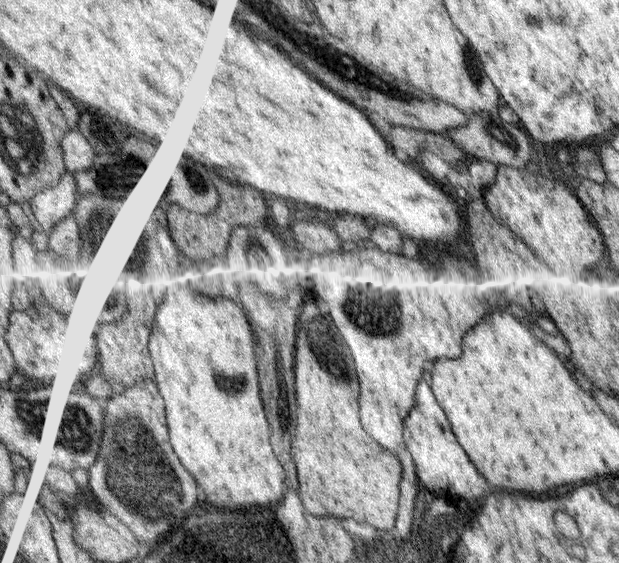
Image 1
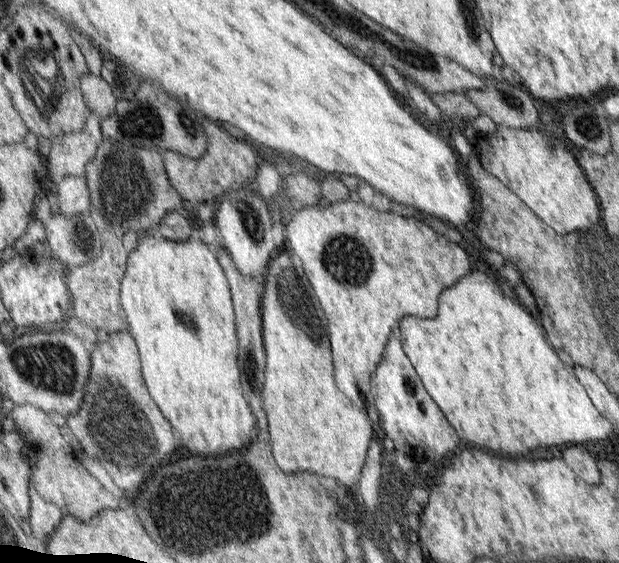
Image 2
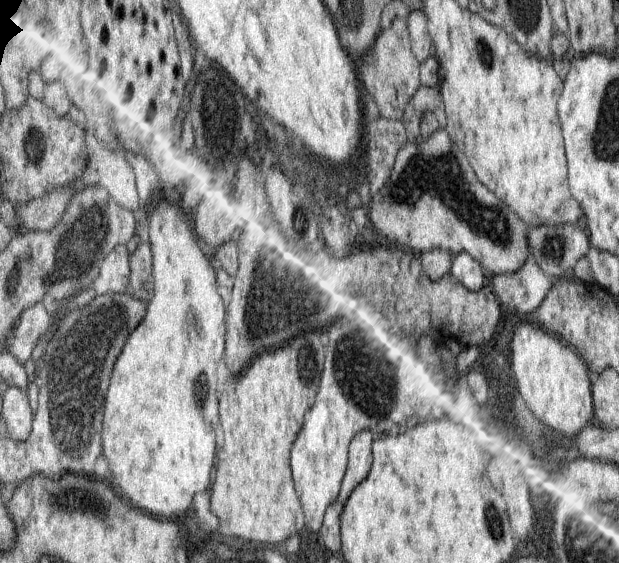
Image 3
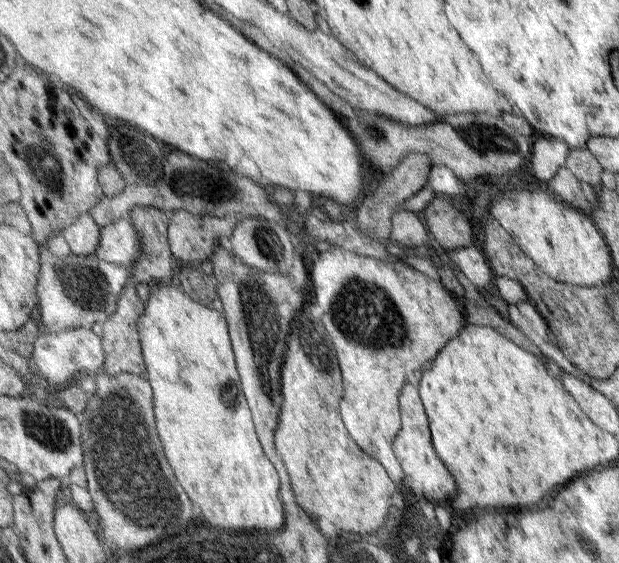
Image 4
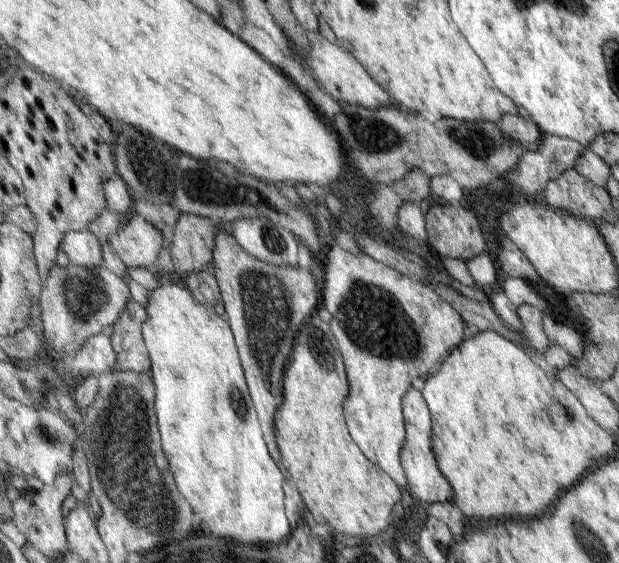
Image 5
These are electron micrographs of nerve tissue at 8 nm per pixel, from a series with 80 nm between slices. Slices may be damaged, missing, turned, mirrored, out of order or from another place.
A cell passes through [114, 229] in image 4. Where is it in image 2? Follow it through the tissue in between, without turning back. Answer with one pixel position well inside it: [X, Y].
[74, 196]

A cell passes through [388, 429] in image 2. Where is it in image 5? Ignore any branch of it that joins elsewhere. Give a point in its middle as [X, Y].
[427, 482]

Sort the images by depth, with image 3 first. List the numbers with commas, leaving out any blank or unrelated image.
3, 5, 4, 1, 2

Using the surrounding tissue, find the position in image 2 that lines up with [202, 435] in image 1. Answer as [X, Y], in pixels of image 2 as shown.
[180, 388]

